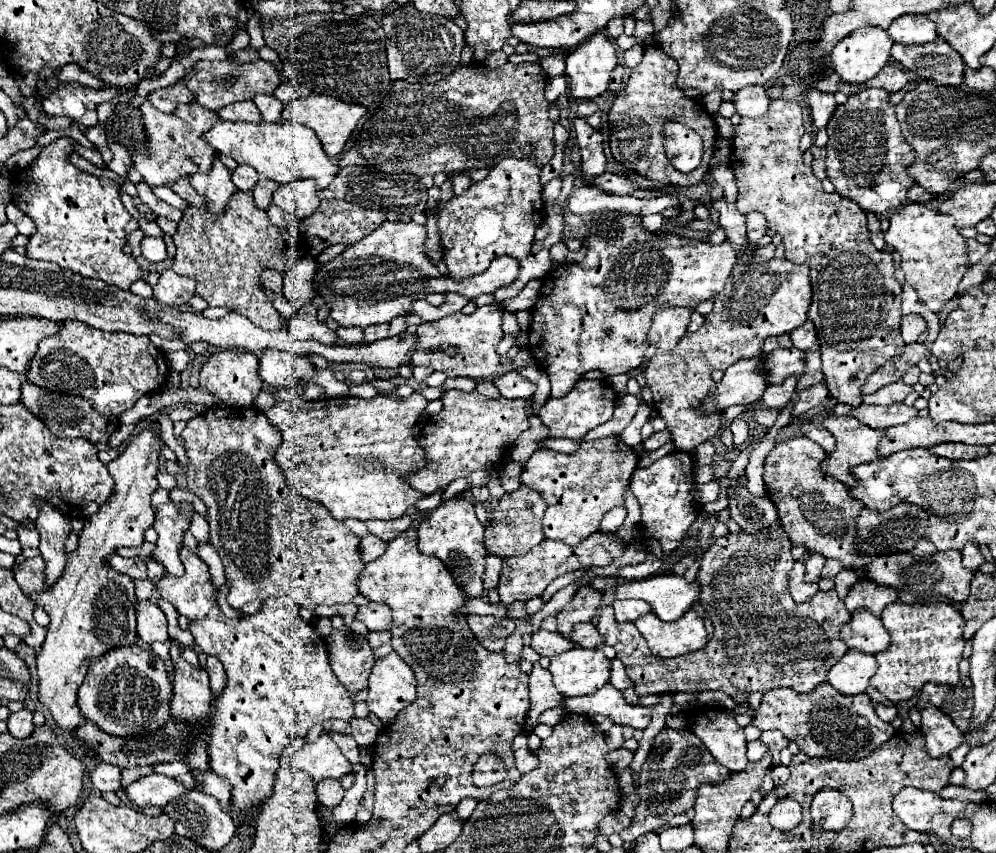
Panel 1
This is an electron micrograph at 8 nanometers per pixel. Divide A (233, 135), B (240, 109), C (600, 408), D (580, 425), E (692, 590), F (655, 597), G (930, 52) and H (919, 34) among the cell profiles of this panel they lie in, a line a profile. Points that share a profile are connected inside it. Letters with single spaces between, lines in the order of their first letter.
A
B
C D
E F
G
H

